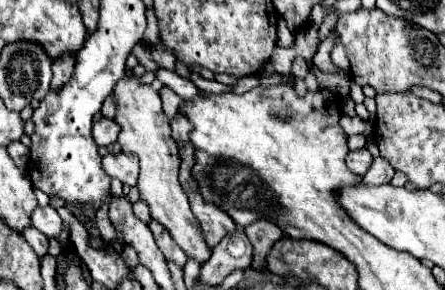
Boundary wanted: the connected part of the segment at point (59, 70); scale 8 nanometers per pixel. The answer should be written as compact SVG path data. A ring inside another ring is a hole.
M67 52L61 58L53 60L53 80L51 80L51 88L53 90L63 86L71 78L73 66L75 66L75 56L71 52Z

